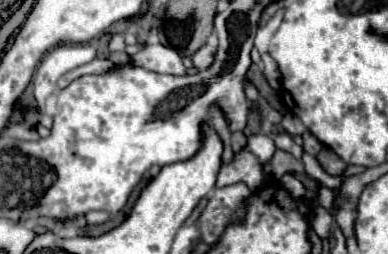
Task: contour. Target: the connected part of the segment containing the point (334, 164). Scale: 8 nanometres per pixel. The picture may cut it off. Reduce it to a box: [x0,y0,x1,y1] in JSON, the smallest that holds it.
[318,148,346,176]

